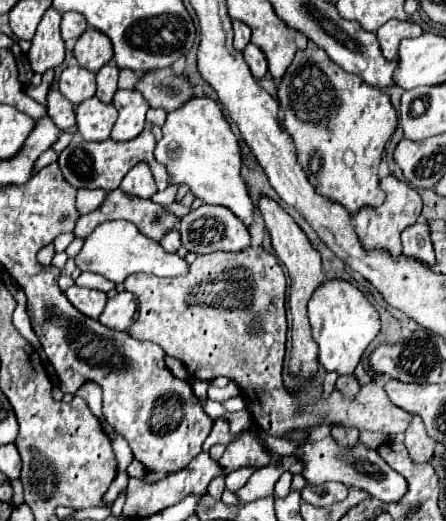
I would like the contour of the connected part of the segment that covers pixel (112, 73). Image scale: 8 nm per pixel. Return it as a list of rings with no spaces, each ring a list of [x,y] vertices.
[[[114,63],[104,65],[96,73],[96,97],[104,103],[112,103],[112,97],[116,93],[116,81],[118,81],[118,67]]]

